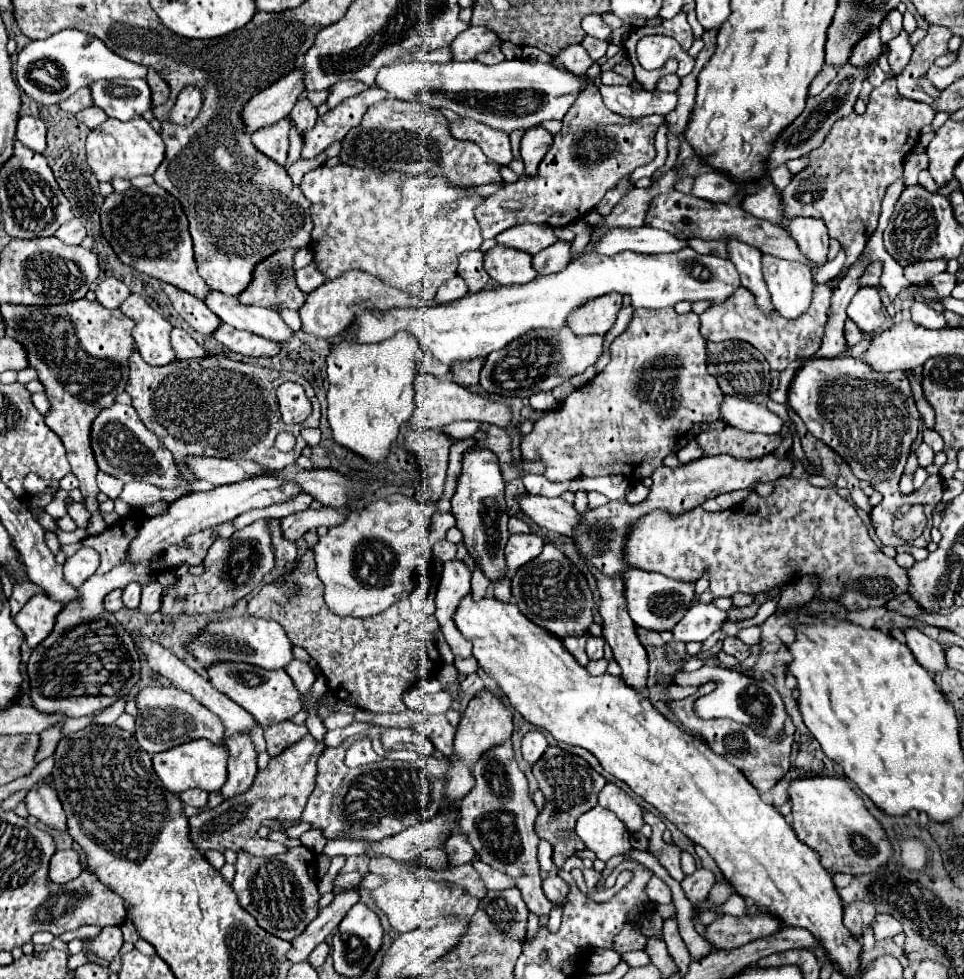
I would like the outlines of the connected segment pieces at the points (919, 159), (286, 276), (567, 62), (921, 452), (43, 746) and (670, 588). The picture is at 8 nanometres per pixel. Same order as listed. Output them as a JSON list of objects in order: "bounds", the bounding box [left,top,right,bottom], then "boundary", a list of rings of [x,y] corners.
[{"bounds":[904,155,928,185],"boundary":[[[908,155],[908,159],[904,161],[904,177],[906,177],[906,185],[914,185],[918,183],[918,173],[922,169],[928,167],[928,157],[926,155]]]},{"bounds":[236,251,306,311],"boundary":[[[280,251],[264,259],[264,263],[256,267],[252,283],[236,299],[244,305],[260,305],[274,311],[300,309],[306,295],[300,293],[294,283],[294,253],[296,251]]]},{"bounds":[552,45,592,75],"boundary":[[[570,45],[564,47],[564,51],[560,51],[560,55],[552,59],[552,63],[560,63],[564,69],[568,69],[574,75],[584,75],[586,69],[592,65],[592,59],[588,57],[582,45]]]},{"bounds":[916,443,936,467],"boundary":[[[920,443],[916,455],[918,455],[918,463],[920,463],[922,467],[928,467],[928,465],[934,463],[934,455],[936,455],[936,453],[934,453],[926,443]]]},{"bounds":[36,723,62,763],"boundary":[[[62,723],[58,727],[52,727],[52,731],[42,731],[40,733],[40,747],[36,751],[36,763],[40,763],[42,759],[50,757],[56,751],[58,741],[62,739],[62,731],[60,731]]]},{"bounds":[624,567,694,631],"boundary":[[[630,567],[628,571],[624,571],[624,599],[626,609],[638,627],[650,631],[668,631],[684,617],[684,611],[692,605],[694,583],[680,583],[666,579],[660,573],[648,573]]]}]

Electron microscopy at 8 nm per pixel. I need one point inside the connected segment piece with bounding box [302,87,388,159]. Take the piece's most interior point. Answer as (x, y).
(333, 126)

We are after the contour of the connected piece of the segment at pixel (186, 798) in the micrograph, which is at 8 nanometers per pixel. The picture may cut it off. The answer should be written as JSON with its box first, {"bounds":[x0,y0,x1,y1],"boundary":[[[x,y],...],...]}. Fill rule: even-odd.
{"bounds":[178,789,208,809],"boundary":[[[188,789],[184,793],[178,795],[178,799],[186,805],[192,805],[196,809],[204,809],[208,805],[208,793],[206,791],[200,791],[200,789]]]}

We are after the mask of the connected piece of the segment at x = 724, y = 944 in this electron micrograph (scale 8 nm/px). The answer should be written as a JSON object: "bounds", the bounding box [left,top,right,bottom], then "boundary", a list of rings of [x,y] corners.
{"bounds":[704,913,780,951],"boundary":[[[762,913],[758,917],[732,917],[732,915],[720,915],[704,929],[704,939],[718,951],[736,949],[744,943],[750,943],[760,937],[768,937],[780,931],[778,919],[774,919],[768,913]]]}

